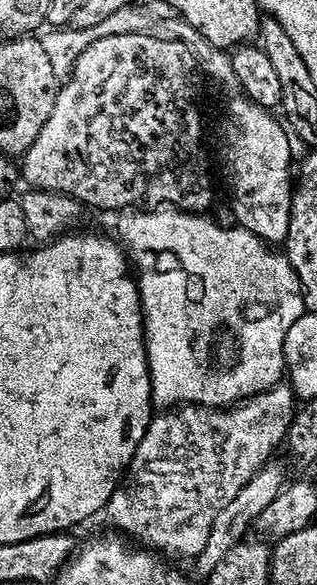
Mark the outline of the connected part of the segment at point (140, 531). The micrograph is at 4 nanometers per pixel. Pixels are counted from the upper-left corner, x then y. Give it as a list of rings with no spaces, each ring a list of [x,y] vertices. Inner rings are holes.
[[[280,382],[269,391],[258,392],[226,410],[184,404],[152,415],[145,438],[141,438],[119,487],[107,503],[106,515],[111,515],[111,524],[116,528],[112,529],[124,537],[135,536],[136,545],[167,558],[199,556],[201,550],[205,550],[205,542],[209,542],[213,518],[237,498],[237,490],[253,478],[256,470],[274,457],[271,455],[275,447],[287,439],[287,427],[296,411],[295,392],[290,384]]]

